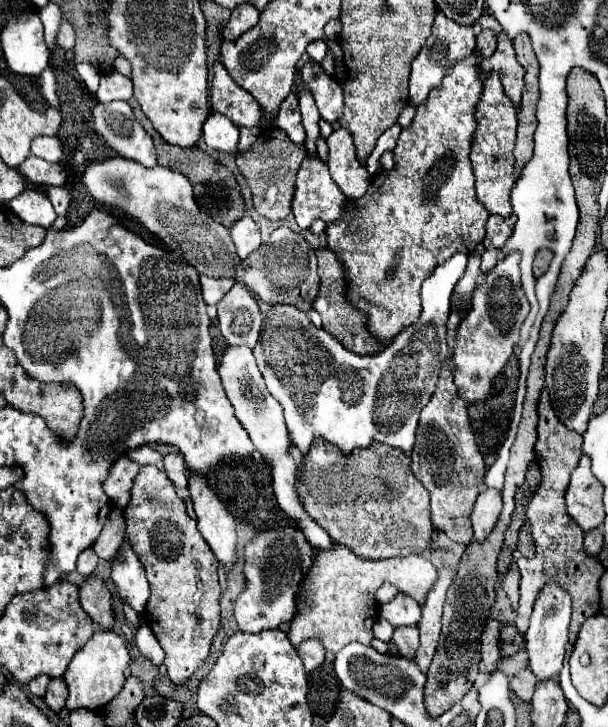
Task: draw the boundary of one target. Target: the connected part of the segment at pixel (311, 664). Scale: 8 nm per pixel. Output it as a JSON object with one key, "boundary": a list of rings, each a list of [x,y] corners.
{"boundary":[[[306,641],[306,643],[302,643],[300,647],[298,647],[298,655],[300,655],[300,659],[302,659],[302,663],[304,663],[304,669],[310,673],[310,671],[314,671],[316,667],[320,667],[322,665],[322,661],[324,661],[324,649],[322,649],[322,645],[318,643],[318,641]]]}

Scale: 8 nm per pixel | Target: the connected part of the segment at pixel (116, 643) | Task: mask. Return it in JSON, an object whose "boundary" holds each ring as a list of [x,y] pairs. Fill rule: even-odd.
{"boundary":[[[100,631],[93,634],[86,645],[74,655],[68,671],[64,673],[64,681],[68,685],[68,701],[66,707],[80,709],[100,709],[108,701],[112,701],[126,681],[125,668],[129,664],[128,651],[123,639],[114,631]]]}

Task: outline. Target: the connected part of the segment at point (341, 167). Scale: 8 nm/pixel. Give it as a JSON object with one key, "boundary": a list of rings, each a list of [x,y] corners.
{"boundary":[[[336,129],[326,141],[330,147],[328,169],[334,183],[348,199],[358,199],[366,193],[370,185],[370,175],[366,167],[358,161],[356,149],[352,143],[352,135],[348,129]]]}

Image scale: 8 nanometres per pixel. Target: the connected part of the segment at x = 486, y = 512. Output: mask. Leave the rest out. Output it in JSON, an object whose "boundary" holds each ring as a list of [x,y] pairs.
{"boundary":[[[486,489],[478,495],[474,511],[470,515],[474,527],[474,541],[486,539],[486,535],[494,529],[500,511],[502,511],[502,495],[498,491]]]}

